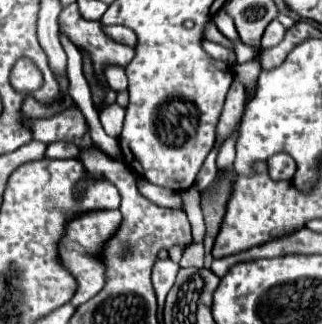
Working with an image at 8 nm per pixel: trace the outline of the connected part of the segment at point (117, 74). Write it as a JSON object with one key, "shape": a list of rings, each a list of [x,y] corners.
{"shape":[[[109,67],[107,71],[105,71],[105,77],[107,77],[107,81],[109,81],[109,87],[113,89],[113,91],[125,91],[127,89],[127,75],[125,75],[125,71],[121,69],[121,67]]]}

